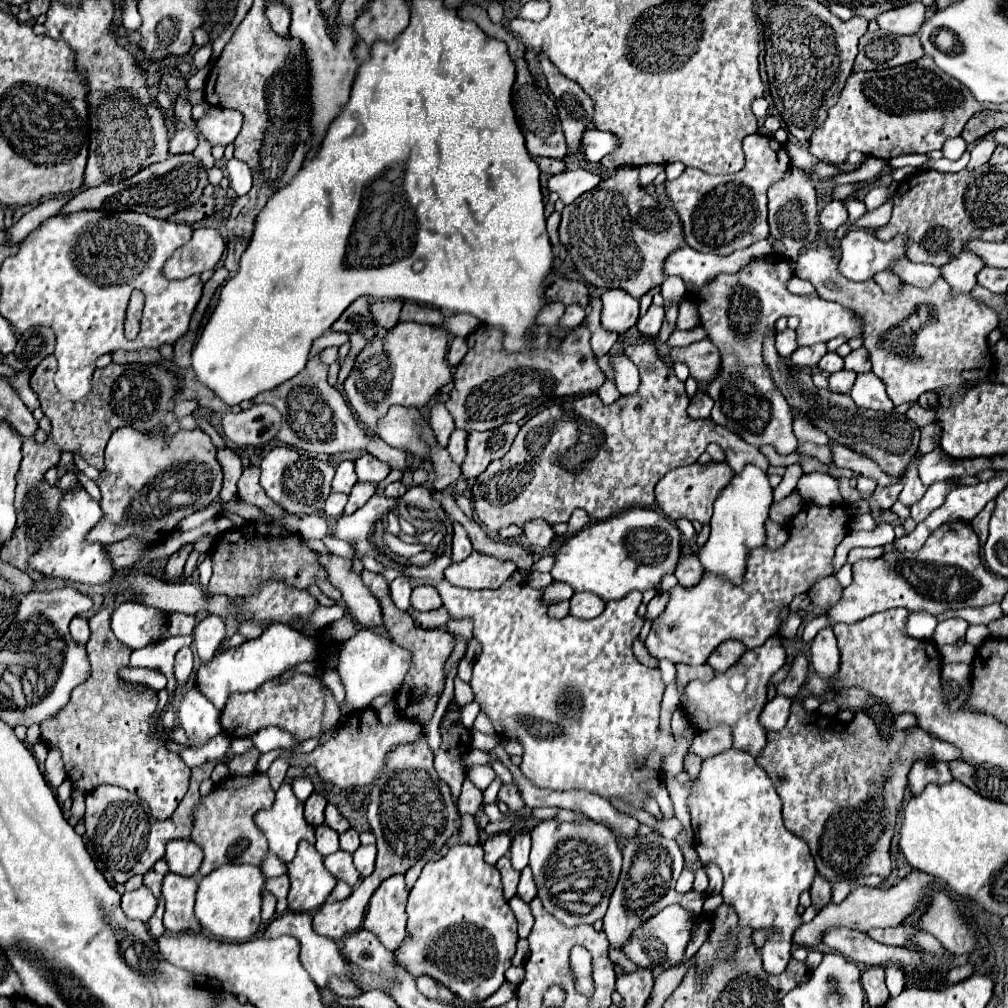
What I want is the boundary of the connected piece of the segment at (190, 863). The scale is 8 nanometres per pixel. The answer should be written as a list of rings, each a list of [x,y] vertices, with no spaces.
[[[172,840],[166,844],[164,860],[170,872],[180,876],[194,876],[202,864],[202,850],[192,840]]]

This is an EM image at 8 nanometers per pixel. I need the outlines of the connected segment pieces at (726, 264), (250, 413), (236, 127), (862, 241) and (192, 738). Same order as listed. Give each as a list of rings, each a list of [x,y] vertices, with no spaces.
[[[760,240],[760,242],[752,244],[750,248],[738,250],[724,258],[716,256],[716,254],[704,254],[704,252],[692,250],[690,246],[682,246],[666,258],[664,272],[666,272],[666,276],[672,276],[672,274],[682,276],[686,286],[702,288],[706,282],[710,282],[718,274],[740,272],[750,262],[754,262],[766,254],[772,254],[772,252],[774,250],[768,240]]]
[[[256,404],[238,414],[230,412],[222,418],[222,430],[238,446],[260,446],[270,442],[280,428],[280,412],[270,404]]]
[[[210,106],[198,120],[198,130],[210,146],[228,146],[234,142],[242,128],[242,116],[236,110]]]
[[[852,228],[840,244],[840,266],[838,270],[854,280],[870,280],[880,270],[890,270],[896,258],[906,256],[904,236],[896,236],[890,242],[882,242],[872,230]]]
[[[188,688],[184,692],[178,706],[178,724],[184,728],[188,736],[186,746],[190,748],[208,744],[210,738],[222,732],[220,712],[198,688]]]

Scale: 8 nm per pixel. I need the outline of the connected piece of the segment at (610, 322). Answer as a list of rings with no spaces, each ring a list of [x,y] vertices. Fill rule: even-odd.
[[[612,288],[606,290],[600,296],[604,308],[602,308],[602,326],[610,332],[624,334],[628,328],[632,328],[638,320],[640,304],[636,298],[632,298],[626,290]]]

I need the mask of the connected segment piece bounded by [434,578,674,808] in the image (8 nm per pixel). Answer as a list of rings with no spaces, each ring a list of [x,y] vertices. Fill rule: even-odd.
[[[508,578],[498,590],[466,590],[466,588],[456,588],[452,586],[448,580],[440,580],[438,584],[434,584],[434,588],[438,590],[440,598],[442,598],[442,606],[448,610],[448,614],[454,620],[460,618],[470,618],[474,622],[474,638],[480,642],[482,652],[474,662],[474,674],[470,680],[470,686],[474,690],[474,700],[480,704],[482,712],[490,718],[496,734],[500,734],[502,738],[514,738],[522,744],[524,748],[524,758],[520,764],[520,770],[538,786],[538,788],[552,788],[552,790],[572,790],[572,788],[582,788],[594,794],[600,794],[602,798],[624,798],[628,802],[632,802],[636,808],[642,808],[642,800],[650,800],[650,796],[646,792],[642,792],[640,784],[646,780],[656,780],[660,778],[660,762],[662,758],[674,748],[674,738],[666,736],[664,732],[660,732],[660,724],[658,724],[658,716],[660,716],[660,702],[662,702],[662,694],[664,694],[664,682],[660,678],[660,670],[658,668],[646,668],[642,666],[634,654],[632,654],[632,642],[638,638],[644,620],[638,616],[638,606],[642,602],[642,592],[632,590],[628,592],[624,598],[620,600],[610,600],[606,604],[604,616],[592,618],[592,620],[580,620],[574,616],[566,616],[560,620],[552,620],[548,616],[548,608],[550,604],[542,602],[540,596],[544,596],[542,588],[532,588],[532,586],[524,586],[514,582],[512,578]]]

